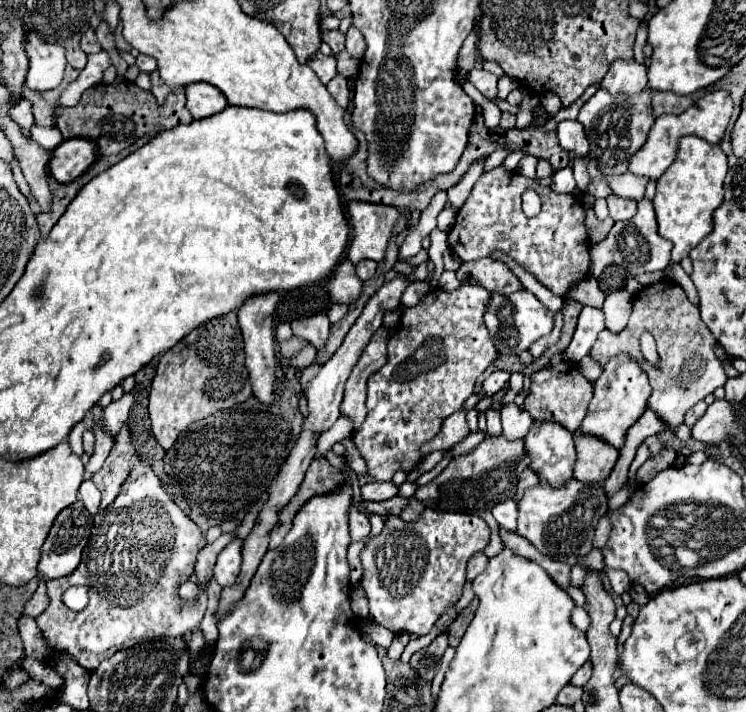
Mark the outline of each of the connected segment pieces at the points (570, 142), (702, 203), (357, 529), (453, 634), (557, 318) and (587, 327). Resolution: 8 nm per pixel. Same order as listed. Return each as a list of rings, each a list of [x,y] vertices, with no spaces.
[[[564,120],[558,122],[556,126],[556,136],[558,142],[564,150],[574,152],[578,156],[586,156],[588,154],[588,142],[586,142],[586,134],[582,130],[582,124],[578,120]]]
[[[682,136],[678,142],[678,154],[672,162],[672,166],[662,174],[662,178],[656,182],[656,196],[654,196],[654,210],[656,210],[656,218],[658,218],[658,232],[660,236],[668,238],[674,248],[672,248],[672,264],[678,264],[682,258],[686,258],[690,254],[690,250],[694,246],[698,246],[698,242],[710,234],[710,226],[712,226],[712,214],[714,208],[718,208],[722,204],[722,184],[724,184],[724,176],[728,172],[728,164],[726,164],[726,154],[722,152],[722,148],[718,144],[710,144],[698,136]]]
[[[350,506],[350,510],[348,510],[348,526],[350,526],[350,538],[352,538],[352,542],[366,540],[368,534],[370,534],[368,516],[364,512],[360,512],[358,508],[354,508],[354,506]]]
[[[474,598],[472,604],[470,604],[468,608],[464,608],[462,614],[450,624],[450,628],[448,628],[448,638],[450,638],[450,646],[452,646],[452,648],[456,648],[456,646],[460,644],[460,640],[462,640],[462,636],[464,636],[468,624],[472,622],[472,618],[474,618],[474,614],[476,614],[476,606],[478,606],[478,600]]]
[[[560,311],[556,313],[554,316],[554,327],[551,333],[540,337],[530,346],[529,352],[532,354],[534,358],[540,357],[549,346],[554,345],[558,341],[562,326],[563,326],[563,314]]]
[[[584,306],[578,316],[578,326],[570,346],[564,350],[564,358],[570,362],[580,362],[596,342],[598,334],[604,330],[604,314],[598,308]]]

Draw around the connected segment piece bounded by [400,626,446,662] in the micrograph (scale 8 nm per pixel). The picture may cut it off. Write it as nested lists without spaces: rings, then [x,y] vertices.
[[[446,626],[444,628],[432,628],[430,630],[430,634],[426,634],[426,636],[420,636],[420,638],[414,638],[414,640],[410,640],[408,642],[408,646],[406,646],[406,650],[404,650],[404,654],[402,654],[402,662],[408,662],[410,660],[410,654],[414,654],[414,652],[418,652],[418,650],[422,650],[422,648],[426,648],[438,634],[442,634],[442,632],[446,632]]]

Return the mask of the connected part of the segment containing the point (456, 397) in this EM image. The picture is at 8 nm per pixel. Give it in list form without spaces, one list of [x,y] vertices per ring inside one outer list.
[[[462,284],[454,292],[430,290],[418,306],[402,310],[398,332],[388,338],[388,362],[368,378],[368,416],[362,430],[352,438],[360,456],[366,460],[368,476],[374,480],[392,480],[396,470],[412,472],[422,458],[418,452],[420,444],[432,440],[440,432],[444,418],[462,408],[464,400],[474,392],[476,378],[496,360],[498,350],[494,350],[494,344],[490,342],[482,318],[488,298],[488,290]]]

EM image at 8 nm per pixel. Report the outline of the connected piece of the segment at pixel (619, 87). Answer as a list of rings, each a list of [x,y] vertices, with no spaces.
[[[636,58],[632,60],[616,60],[608,74],[602,80],[600,88],[624,92],[624,94],[636,94],[648,86],[648,66],[638,62]]]

